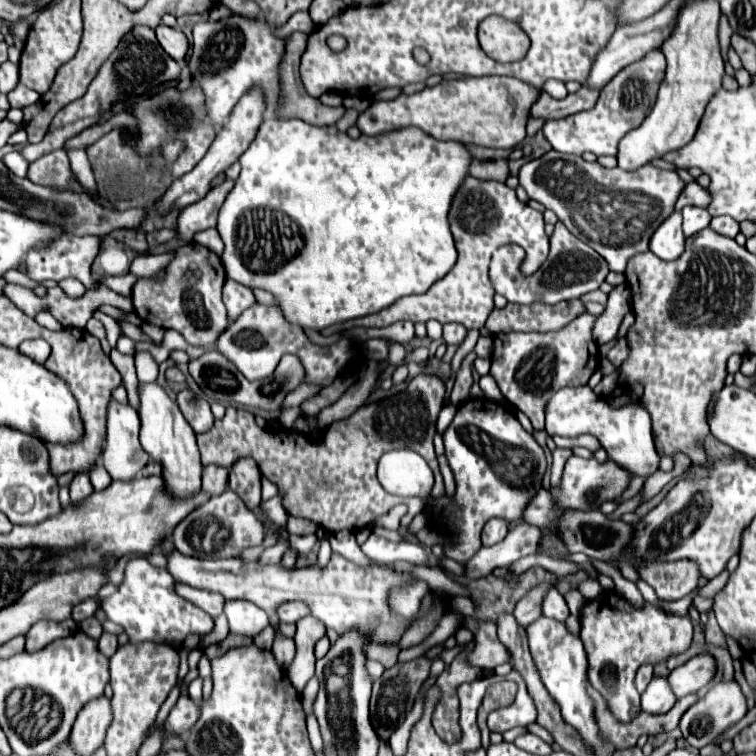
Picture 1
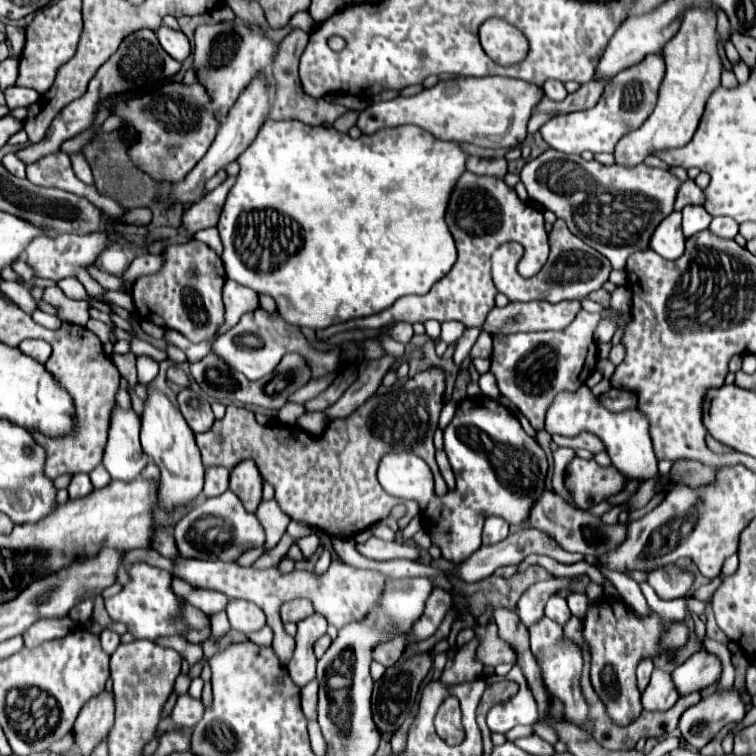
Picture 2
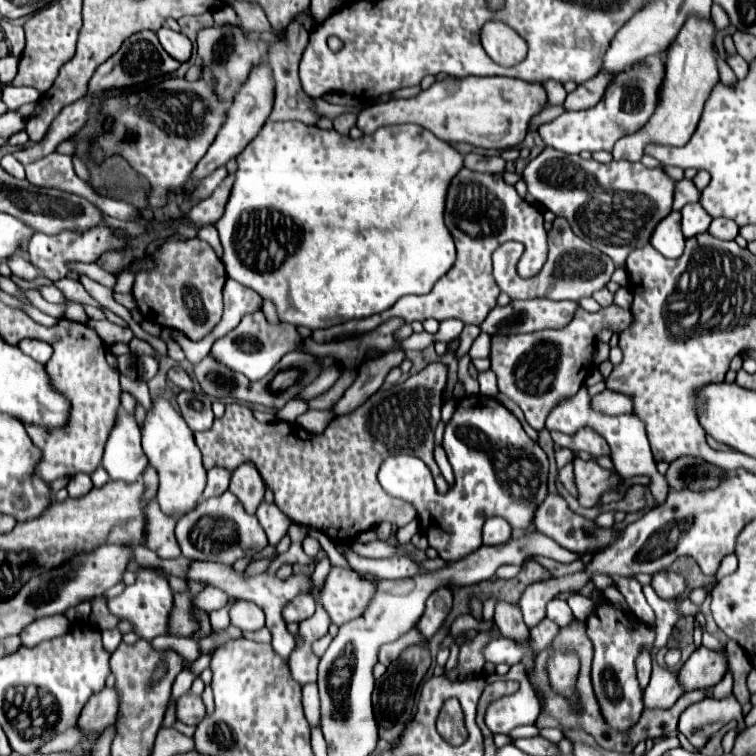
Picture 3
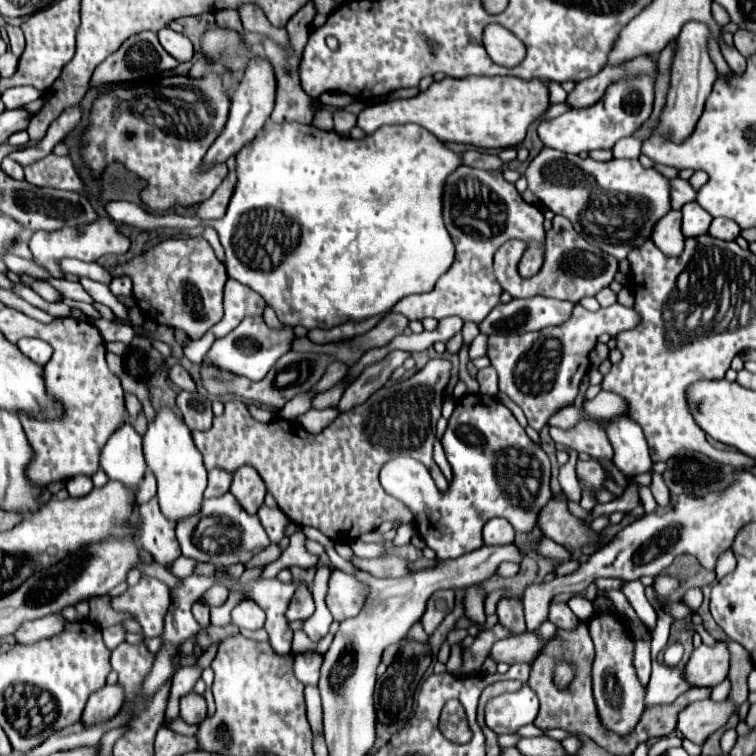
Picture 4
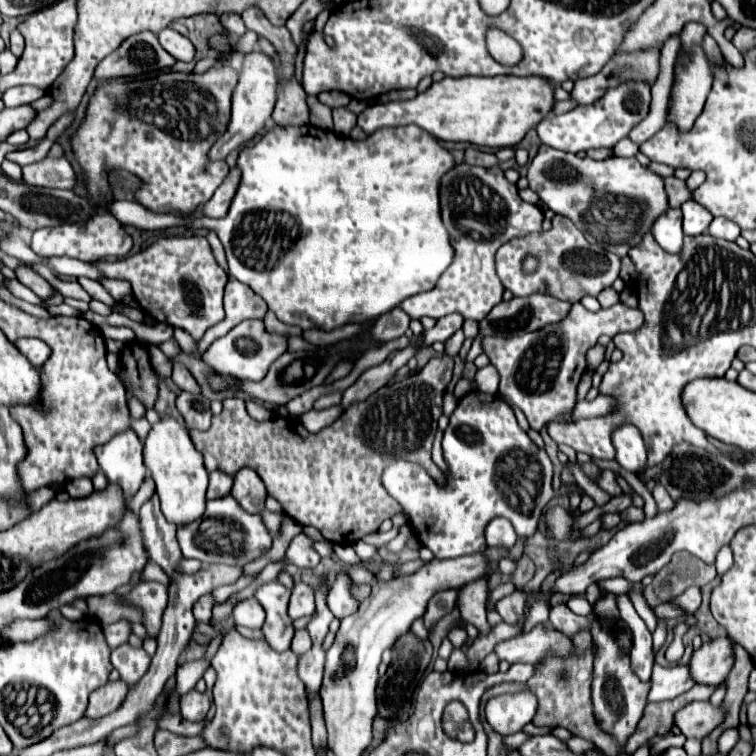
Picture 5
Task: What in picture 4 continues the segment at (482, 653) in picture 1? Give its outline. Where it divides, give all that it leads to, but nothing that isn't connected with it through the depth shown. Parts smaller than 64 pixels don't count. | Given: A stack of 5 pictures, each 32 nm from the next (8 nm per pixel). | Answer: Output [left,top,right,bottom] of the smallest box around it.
[488,632,542,664]

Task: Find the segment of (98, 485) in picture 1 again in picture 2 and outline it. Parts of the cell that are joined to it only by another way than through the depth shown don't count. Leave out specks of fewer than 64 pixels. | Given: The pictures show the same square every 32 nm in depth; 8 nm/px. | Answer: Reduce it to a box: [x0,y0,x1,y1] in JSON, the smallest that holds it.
[90,464,110,488]

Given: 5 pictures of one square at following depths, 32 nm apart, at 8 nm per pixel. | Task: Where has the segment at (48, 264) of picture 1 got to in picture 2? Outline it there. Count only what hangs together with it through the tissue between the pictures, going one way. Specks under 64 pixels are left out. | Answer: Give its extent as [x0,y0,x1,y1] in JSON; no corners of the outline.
[26,234,108,298]

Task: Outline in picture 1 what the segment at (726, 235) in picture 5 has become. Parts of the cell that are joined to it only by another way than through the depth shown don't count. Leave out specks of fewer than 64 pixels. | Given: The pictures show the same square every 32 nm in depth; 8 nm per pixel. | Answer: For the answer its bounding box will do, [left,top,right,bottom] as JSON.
[710,216,740,238]

